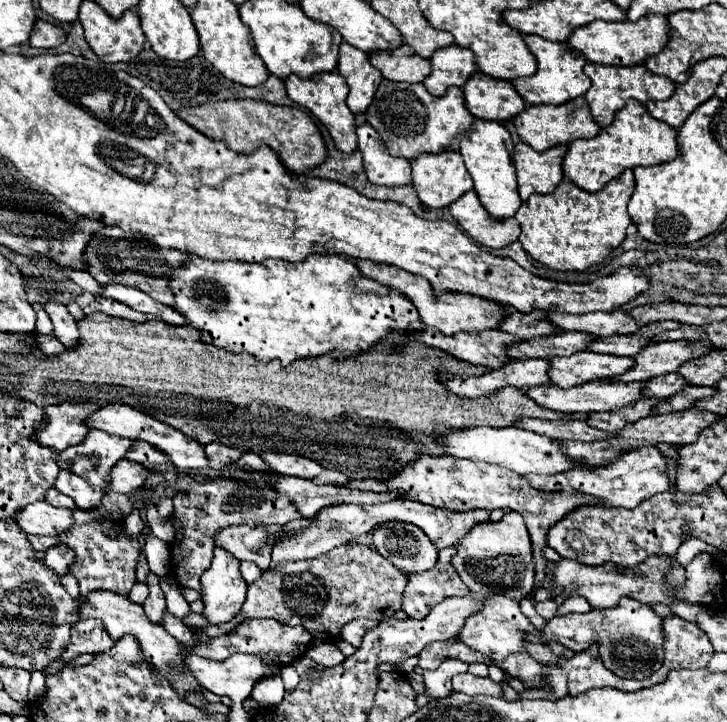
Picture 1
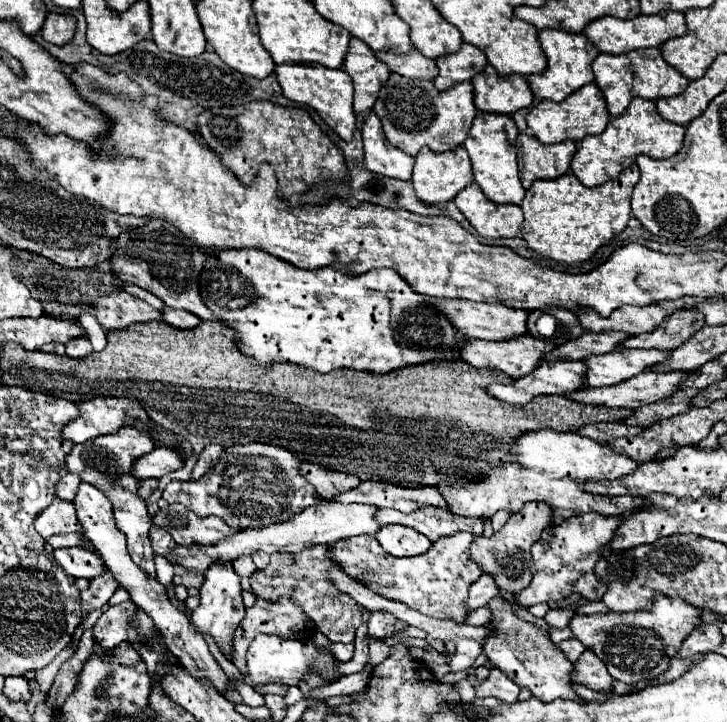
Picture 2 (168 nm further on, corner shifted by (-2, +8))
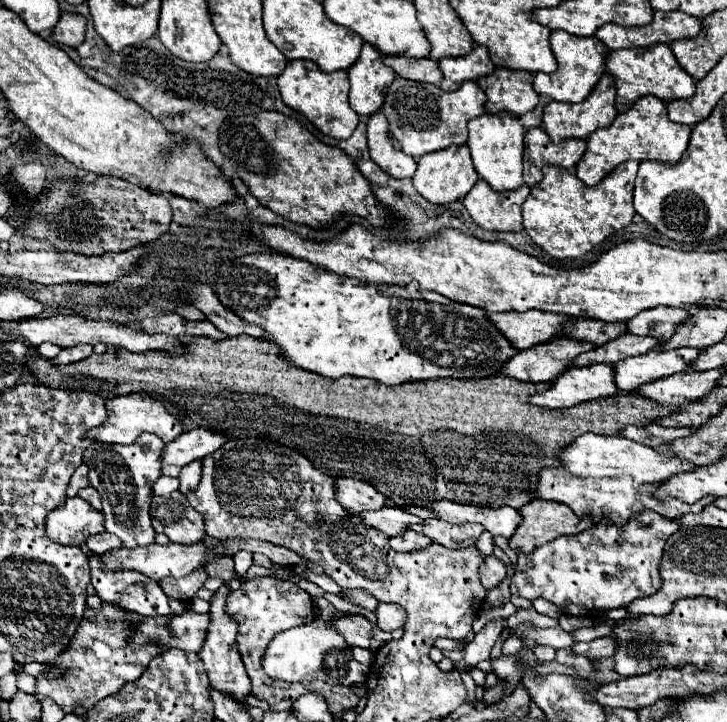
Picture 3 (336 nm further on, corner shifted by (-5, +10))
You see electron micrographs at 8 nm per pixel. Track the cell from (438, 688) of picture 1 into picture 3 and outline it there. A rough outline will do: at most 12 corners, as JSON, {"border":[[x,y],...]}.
{"border":[[493,621],[463,651],[473,665],[489,657],[505,621]]}

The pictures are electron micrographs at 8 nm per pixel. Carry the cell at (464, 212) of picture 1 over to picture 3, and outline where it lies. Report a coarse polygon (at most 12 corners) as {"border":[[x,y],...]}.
{"border":[[483,179],[463,205],[485,231],[521,231],[527,185],[497,193]]}

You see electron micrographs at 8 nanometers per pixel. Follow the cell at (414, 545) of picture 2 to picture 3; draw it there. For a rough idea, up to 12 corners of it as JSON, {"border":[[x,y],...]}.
{"border":[[403,531],[389,537],[395,551],[423,549],[431,539],[423,533]]}

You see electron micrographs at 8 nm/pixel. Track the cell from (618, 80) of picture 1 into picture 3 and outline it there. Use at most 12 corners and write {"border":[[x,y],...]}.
{"border":[[665,43],[611,51],[617,111],[687,99],[695,79]]}

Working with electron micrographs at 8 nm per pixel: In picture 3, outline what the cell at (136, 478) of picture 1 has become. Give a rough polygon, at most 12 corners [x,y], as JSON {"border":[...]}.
{"border":[[193,429],[169,441],[163,465],[185,467],[215,453],[227,437]]}

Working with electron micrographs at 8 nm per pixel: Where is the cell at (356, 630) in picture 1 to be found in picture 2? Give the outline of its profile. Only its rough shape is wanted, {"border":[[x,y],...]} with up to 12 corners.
{"border":[[372,611],[368,635],[376,639],[394,633],[392,613]]}

